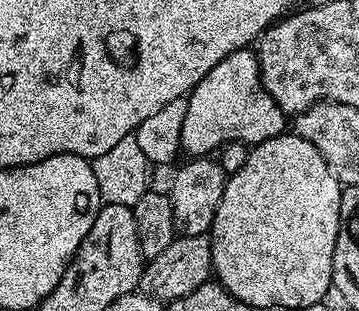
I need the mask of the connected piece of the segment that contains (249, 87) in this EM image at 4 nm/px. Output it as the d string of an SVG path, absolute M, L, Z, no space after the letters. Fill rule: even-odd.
M241 48L216 62L190 93L186 100L181 151L187 152L185 155L190 158L206 158L227 144L253 146L283 135L287 128L286 113L280 110L272 94L262 85L257 51Z

